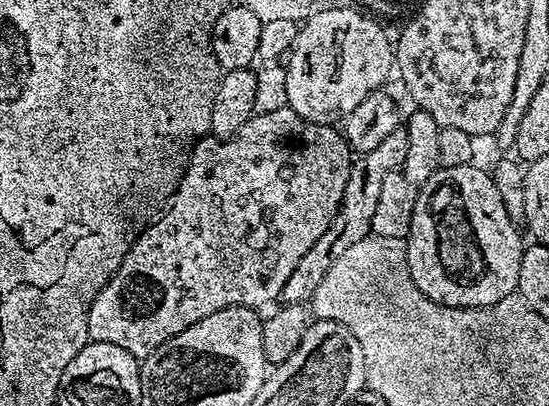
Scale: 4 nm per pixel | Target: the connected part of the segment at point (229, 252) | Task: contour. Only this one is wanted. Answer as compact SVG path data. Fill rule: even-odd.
M291 107L276 109L271 113L261 113L252 115L245 125L232 139L216 139L214 137L204 137L190 148L189 158L183 168L183 177L179 182L179 187L171 196L165 210L145 230L133 241L129 253L125 253L125 261L113 273L113 277L101 289L89 309L89 325L87 326L87 337L92 343L108 343L117 345L125 349L125 353L133 353L137 360L144 360L153 349L165 345L177 333L185 333L189 325L197 325L201 317L209 317L209 313L217 313L221 309L230 307L253 307L263 309L266 303L274 304L280 298L285 289L285 281L293 273L295 266L313 249L313 244L321 238L321 233L329 229L333 217L337 217L341 199L345 197L345 187L349 181L351 165L353 162L353 152L347 138L343 136L342 130L338 126L329 123L314 123L305 121Z

